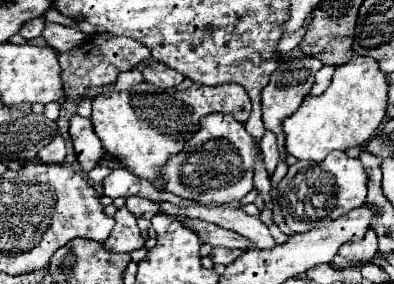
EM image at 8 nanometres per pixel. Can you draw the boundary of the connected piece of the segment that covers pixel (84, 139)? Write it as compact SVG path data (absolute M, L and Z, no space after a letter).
M74 115L70 119L70 137L72 137L72 143L74 143L76 157L82 165L82 169L88 173L90 169L94 169L98 165L98 159L104 153L102 143L100 143L98 135L94 133L90 119Z

